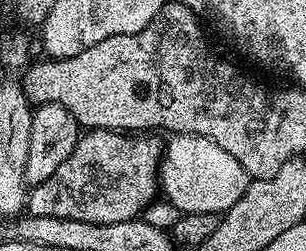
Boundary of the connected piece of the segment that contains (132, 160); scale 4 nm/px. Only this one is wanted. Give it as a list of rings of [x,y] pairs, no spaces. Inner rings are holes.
[[[93,129],[85,132],[76,142],[74,151],[40,185],[31,186],[27,194],[26,209],[34,217],[53,217],[54,219],[78,219],[82,223],[95,225],[109,225],[122,223],[141,216],[140,209],[144,209],[152,201],[152,196],[158,193],[158,174],[162,157],[162,141],[156,135],[125,135],[120,131],[110,129]]]

